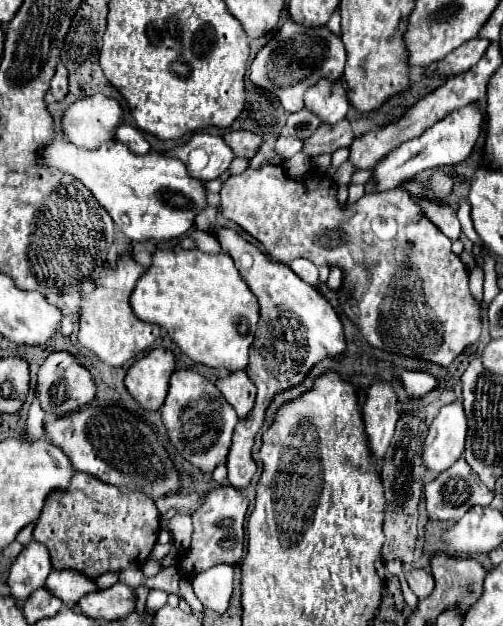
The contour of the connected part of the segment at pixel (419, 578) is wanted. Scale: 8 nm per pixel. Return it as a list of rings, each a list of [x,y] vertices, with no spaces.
[[[411,569],[409,575],[407,575],[407,583],[411,587],[411,591],[419,597],[419,599],[425,599],[431,595],[433,591],[433,575],[425,569]]]

